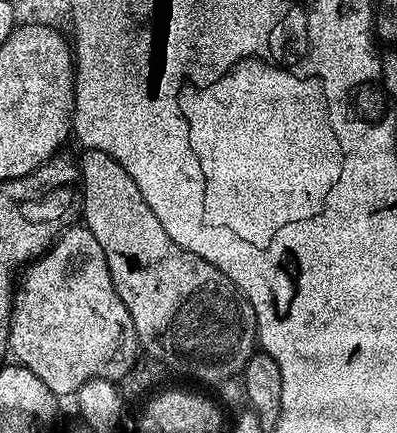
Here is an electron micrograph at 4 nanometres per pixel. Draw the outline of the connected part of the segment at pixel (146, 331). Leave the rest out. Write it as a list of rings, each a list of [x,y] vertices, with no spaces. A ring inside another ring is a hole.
[[[86,149],[81,153],[83,155],[82,163],[80,162],[80,219],[90,230],[92,237],[96,237],[96,241],[100,241],[100,249],[104,249],[112,285],[116,289],[120,301],[124,301],[124,309],[128,309],[128,313],[132,317],[132,325],[138,334],[141,350],[145,354],[147,351],[152,358],[159,359],[160,362],[167,363],[168,366],[175,367],[176,370],[183,371],[186,375],[195,375],[196,378],[203,379],[206,383],[218,383],[221,379],[228,378],[229,375],[237,376],[246,368],[246,362],[256,354],[256,344],[258,343],[256,313],[250,302],[227,275],[220,273],[220,269],[216,269],[216,265],[204,261],[204,257],[196,257],[196,253],[176,245],[176,241],[172,241],[172,237],[168,237],[164,225],[160,225],[160,217],[156,217],[156,213],[152,213],[148,201],[144,201],[140,189],[136,185],[136,181],[132,181],[132,177],[128,177],[128,173],[124,173],[124,165],[117,163],[106,151]]]

